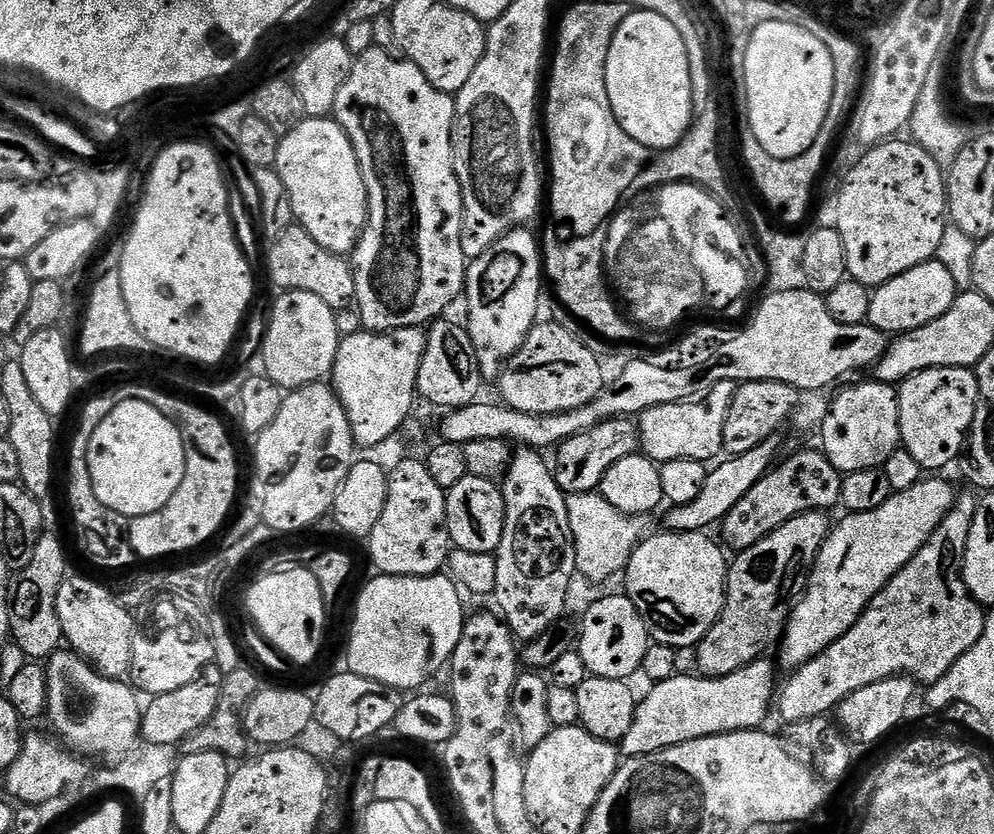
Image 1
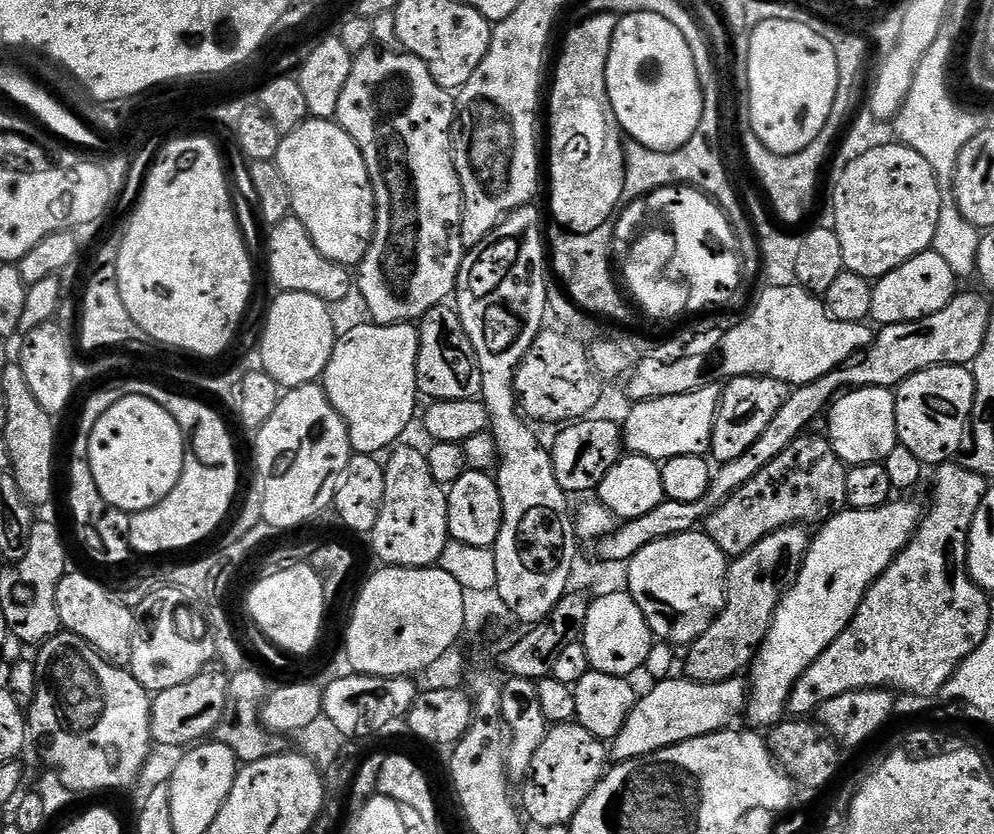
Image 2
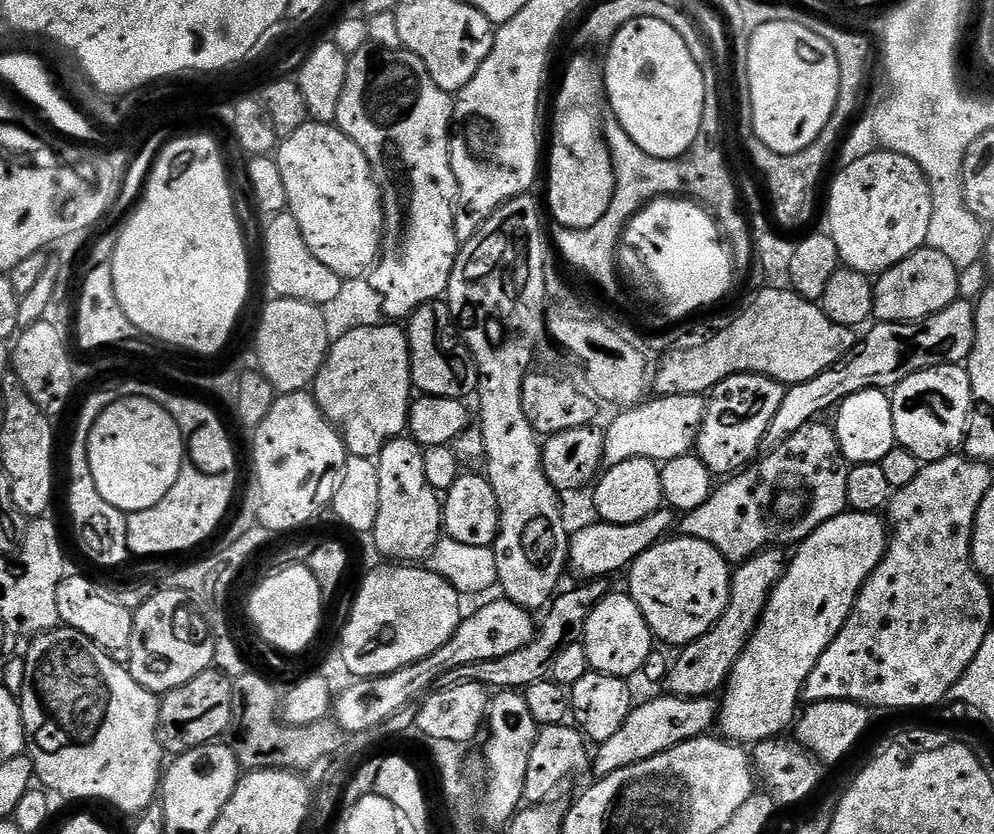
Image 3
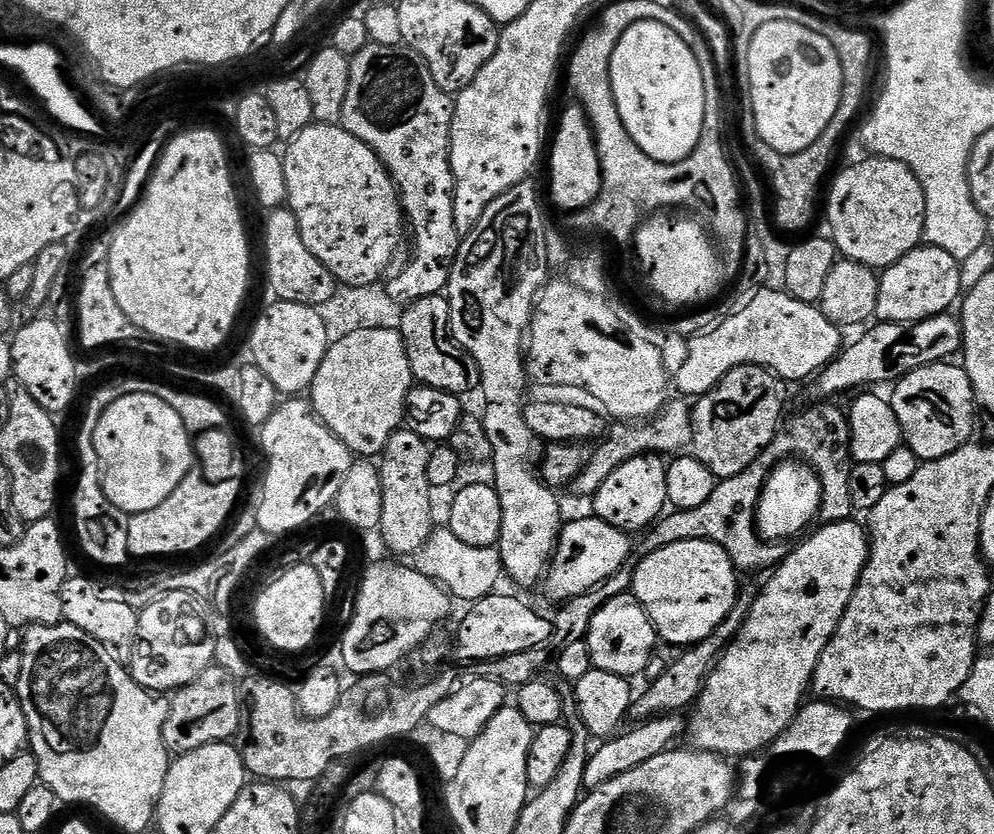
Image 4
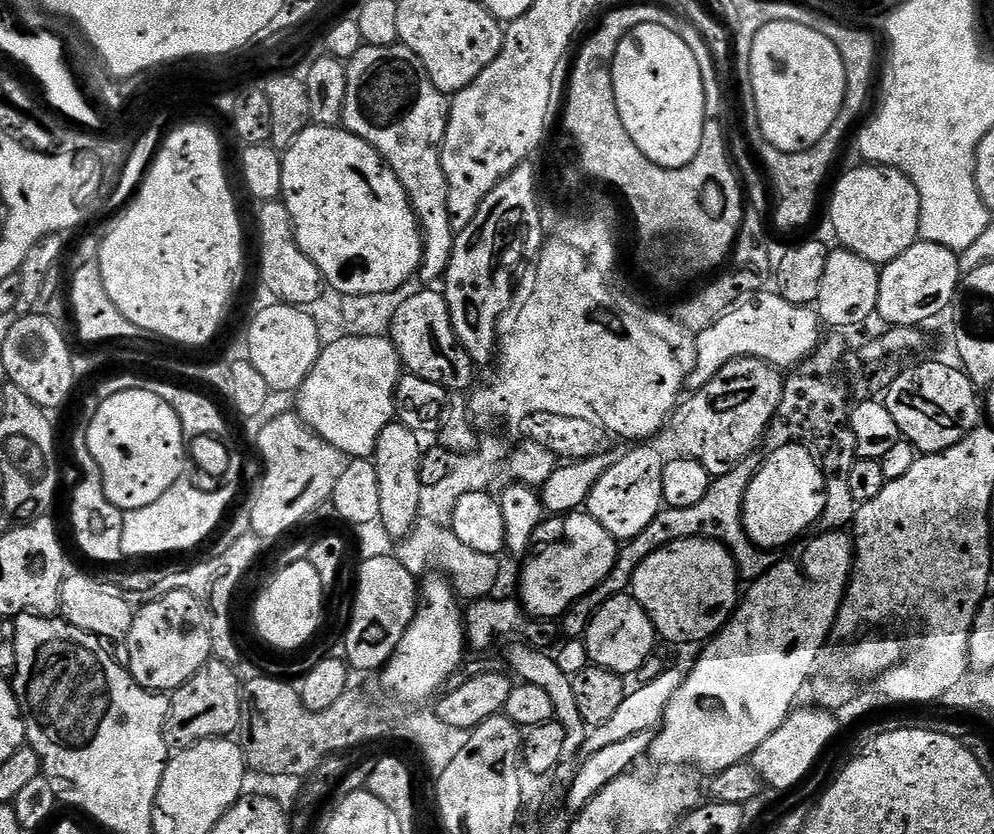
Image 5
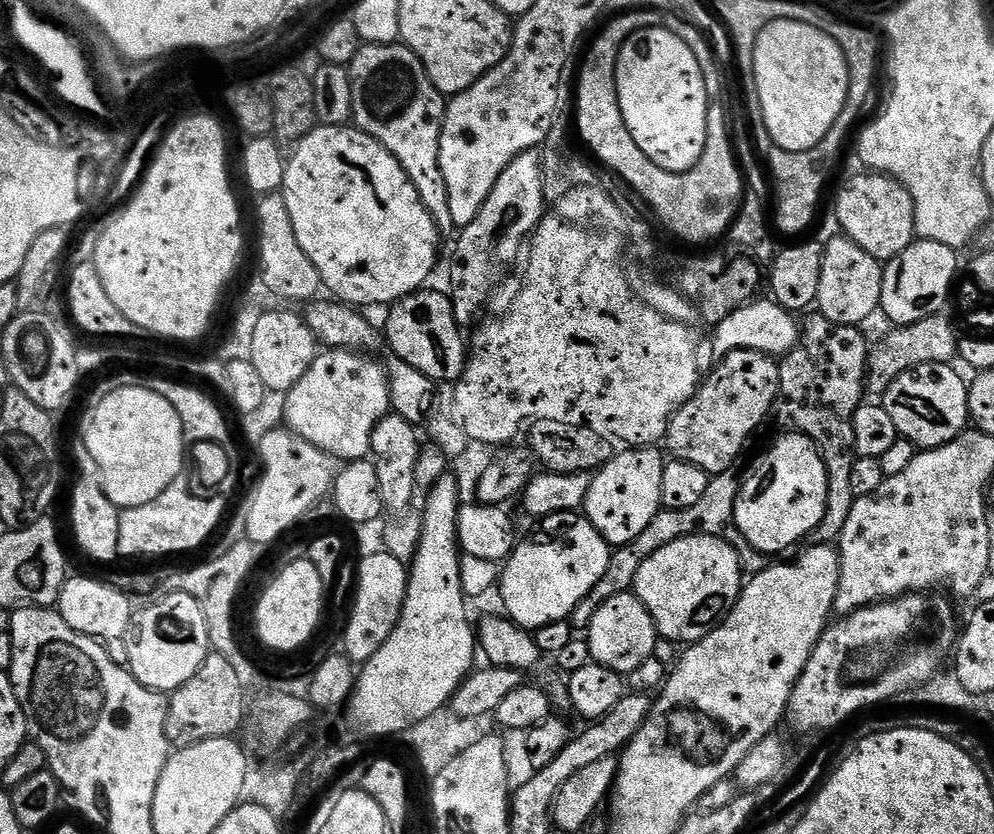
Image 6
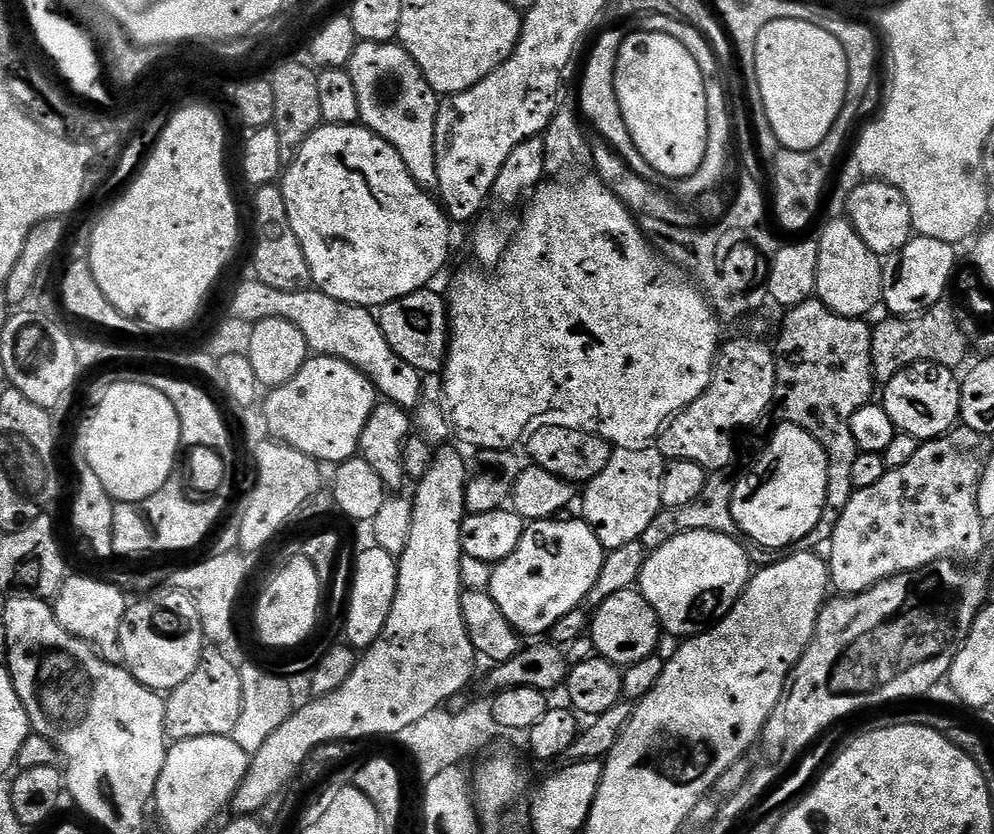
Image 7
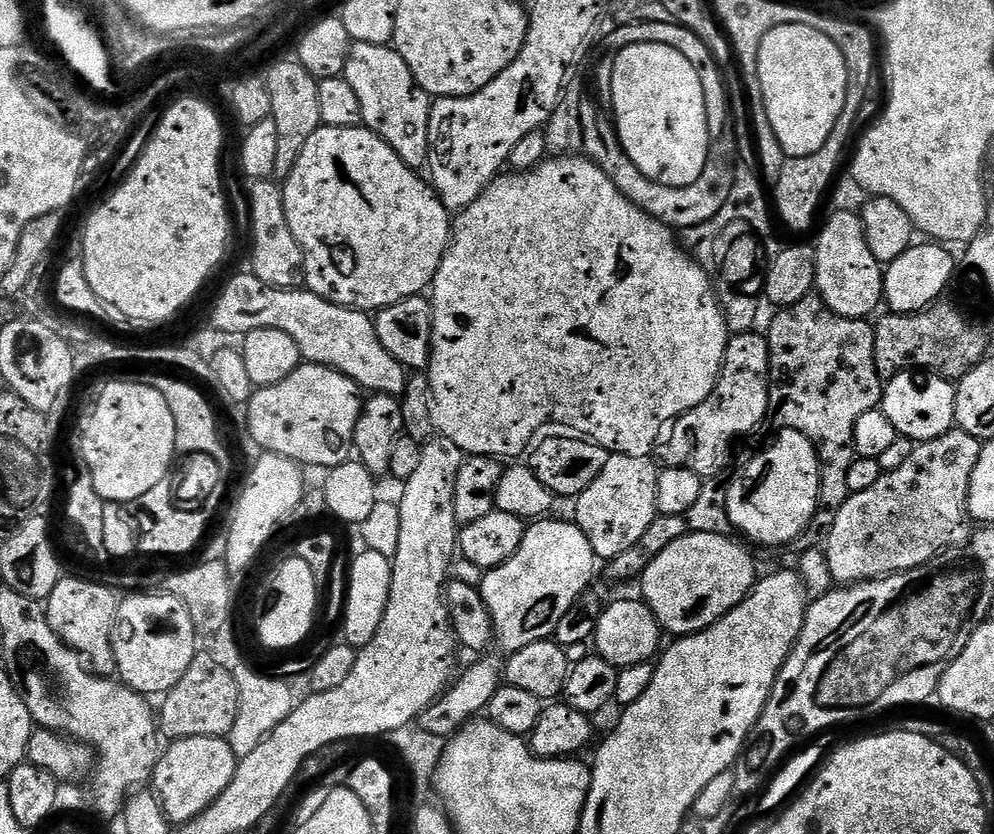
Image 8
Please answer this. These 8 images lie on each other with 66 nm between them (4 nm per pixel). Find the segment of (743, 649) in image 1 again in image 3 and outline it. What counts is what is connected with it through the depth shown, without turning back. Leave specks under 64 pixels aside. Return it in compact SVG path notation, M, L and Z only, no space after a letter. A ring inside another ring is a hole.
M771 547L756 556L751 556L745 564L739 565L732 572L728 605L716 625L706 634L702 634L702 638L683 645L679 649L680 657L671 661L666 681L667 691L671 695L681 696L687 700L702 700L719 693L725 687L728 676L732 673L732 667L758 626L760 615L764 612L773 586L784 574L786 567L784 555L781 549Z

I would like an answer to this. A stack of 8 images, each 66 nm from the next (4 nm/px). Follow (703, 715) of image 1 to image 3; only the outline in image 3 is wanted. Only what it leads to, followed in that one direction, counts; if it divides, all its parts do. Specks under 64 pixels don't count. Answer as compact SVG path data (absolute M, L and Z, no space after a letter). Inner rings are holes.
M663 695L645 704L637 703L626 722L622 722L622 730L618 730L614 738L606 738L606 742L598 745L590 760L591 771L596 771L597 777L609 776L618 770L626 770L626 766L646 762L646 758L654 758L682 742L696 740L711 729L708 728L711 724L713 727L718 712L715 699L687 700L681 696Z

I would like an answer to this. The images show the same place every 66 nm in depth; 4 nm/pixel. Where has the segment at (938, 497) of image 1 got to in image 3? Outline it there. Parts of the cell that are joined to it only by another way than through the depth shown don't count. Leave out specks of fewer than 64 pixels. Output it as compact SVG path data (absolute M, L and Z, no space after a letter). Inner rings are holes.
M843 512L838 518L830 518L810 538L795 549L787 561L784 574L772 588L758 626L752 632L748 645L742 650L732 667L726 687L718 704L718 728L727 739L741 745L753 746L760 740L779 737L783 728L793 723L798 716L796 703L801 703L804 683L810 678L810 670L822 658L822 654L834 642L842 630L846 618L852 612L856 596L862 590L866 578L882 562L888 551L890 528L883 515L875 512Z

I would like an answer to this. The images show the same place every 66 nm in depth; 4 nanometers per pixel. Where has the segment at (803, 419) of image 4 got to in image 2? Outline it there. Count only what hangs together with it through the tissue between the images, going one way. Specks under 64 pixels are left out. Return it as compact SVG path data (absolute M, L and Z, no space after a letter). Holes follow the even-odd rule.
M802 434L790 446L786 446L786 450L782 450L782 454L778 454L778 458L770 462L770 466L762 466L762 470L758 470L758 474L754 474L754 478L750 478L746 486L730 494L730 498L726 498L726 502L722 502L722 506L715 508L708 519L703 521L703 532L714 542L714 546L718 546L718 550L724 552L725 556L735 558L746 554L751 548L758 546L762 538L783 528L809 526L808 524L816 523L819 525L821 522L828 521L847 505L846 474L848 468L838 458L838 454L834 454L828 439L823 435L808 435Z

